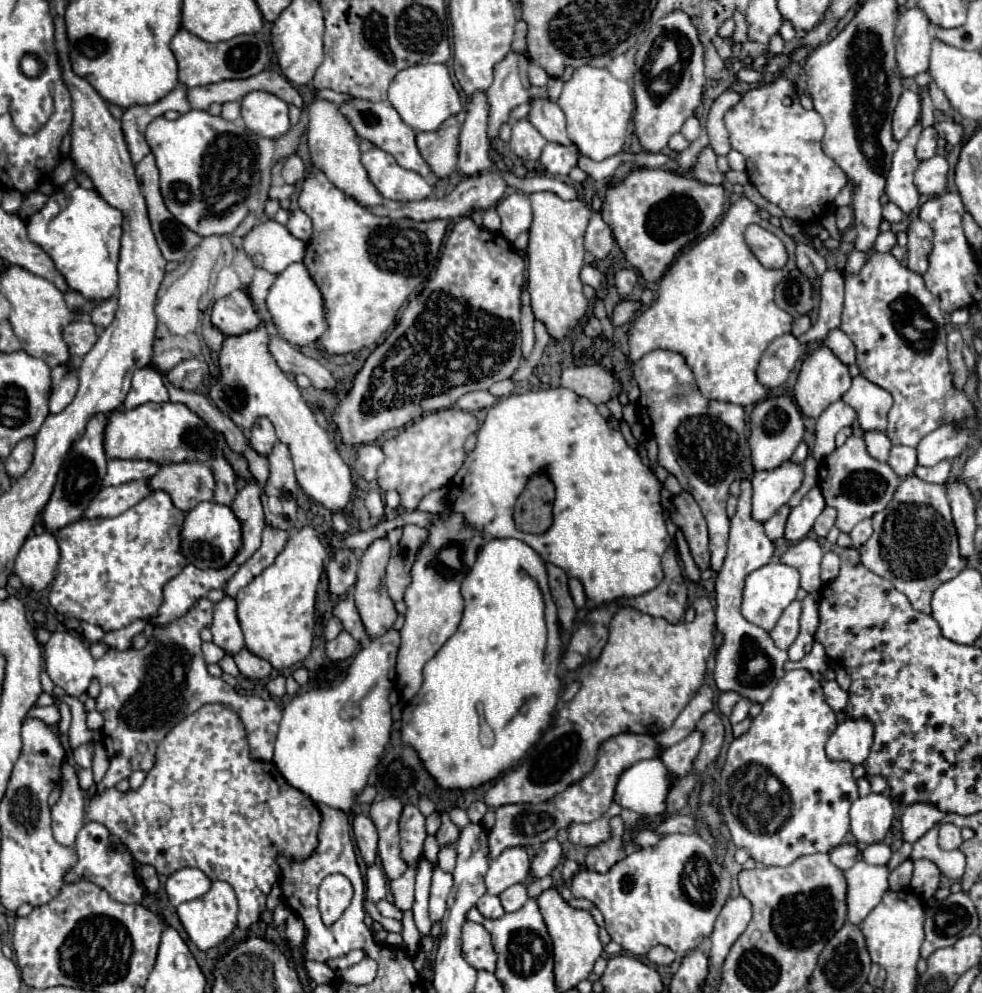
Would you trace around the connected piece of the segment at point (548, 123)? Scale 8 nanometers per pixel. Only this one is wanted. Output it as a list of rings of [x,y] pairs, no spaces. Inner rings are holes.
[[[534,97],[530,99],[530,113],[528,121],[552,143],[568,145],[570,139],[566,135],[566,121],[562,109],[550,101],[548,97]]]

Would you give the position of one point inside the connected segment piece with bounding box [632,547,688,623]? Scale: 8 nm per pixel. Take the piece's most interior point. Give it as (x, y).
(668, 600)

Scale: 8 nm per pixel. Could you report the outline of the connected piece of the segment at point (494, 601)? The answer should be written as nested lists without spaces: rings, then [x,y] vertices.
[[[495,538],[482,545],[474,567],[462,581],[462,597],[464,597],[464,615],[460,627],[444,643],[444,647],[424,665],[422,689],[410,703],[404,705],[402,731],[400,731],[402,741],[416,749],[424,769],[446,791],[480,787],[496,779],[508,767],[514,767],[524,757],[524,753],[542,737],[542,731],[550,727],[552,711],[560,699],[562,687],[560,683],[562,679],[556,673],[554,675],[548,673],[556,671],[560,665],[562,641],[560,641],[558,613],[552,595],[548,591],[544,561],[532,547],[514,538]]]

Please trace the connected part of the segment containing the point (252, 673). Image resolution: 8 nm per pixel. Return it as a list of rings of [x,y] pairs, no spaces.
[[[246,647],[242,651],[238,651],[238,655],[234,655],[234,661],[240,669],[242,675],[246,675],[248,679],[264,679],[272,673],[272,665],[260,657],[256,657],[254,653],[250,653]]]

